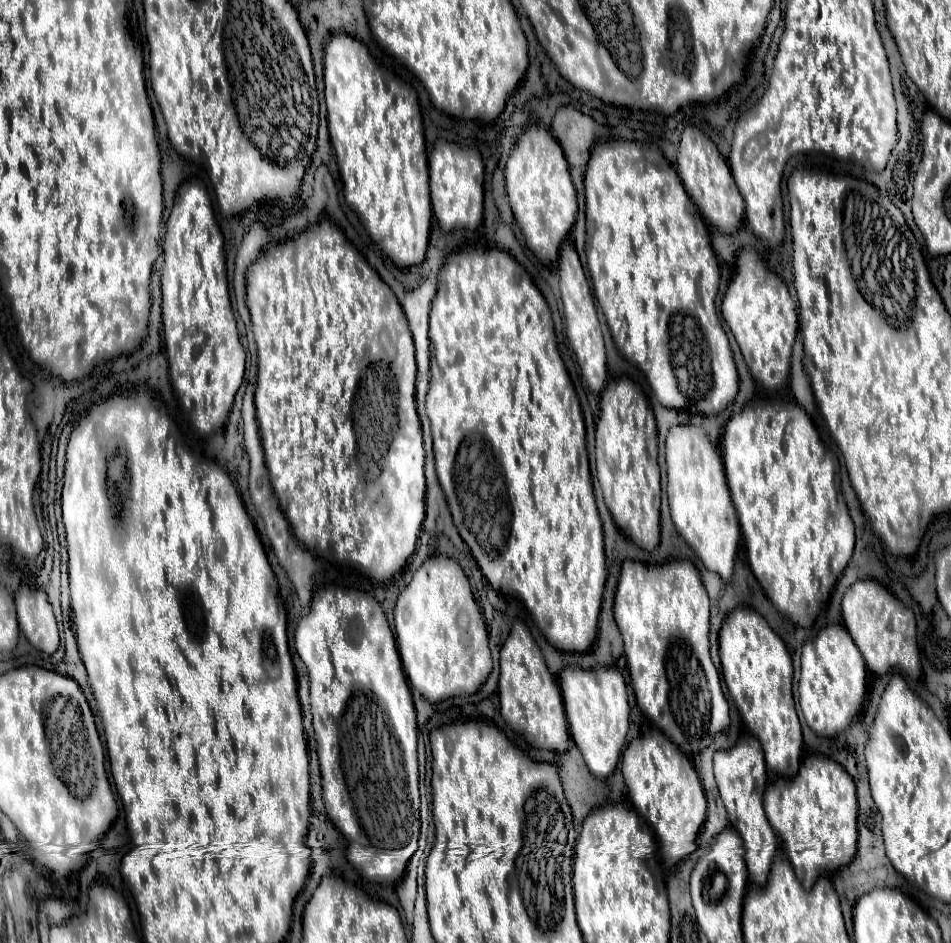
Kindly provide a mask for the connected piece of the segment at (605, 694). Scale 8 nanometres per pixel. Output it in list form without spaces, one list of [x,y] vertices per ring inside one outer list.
[[[569,667],[563,669],[559,681],[571,737],[577,749],[583,753],[589,771],[595,777],[605,779],[615,771],[623,751],[625,735],[629,731],[629,703],[627,703],[625,679],[617,667],[593,669],[593,671],[581,671]]]

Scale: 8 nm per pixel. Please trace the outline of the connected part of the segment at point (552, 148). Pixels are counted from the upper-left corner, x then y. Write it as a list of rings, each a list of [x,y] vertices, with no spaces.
[[[531,125],[519,137],[507,161],[505,187],[527,247],[543,265],[557,261],[561,241],[569,235],[577,217],[577,199],[565,155],[547,129]]]

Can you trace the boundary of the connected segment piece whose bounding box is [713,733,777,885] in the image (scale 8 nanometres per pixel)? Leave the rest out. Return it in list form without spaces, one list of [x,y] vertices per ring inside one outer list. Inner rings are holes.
[[[745,733],[737,741],[735,747],[715,753],[713,767],[715,767],[719,795],[721,795],[725,809],[727,809],[727,815],[729,815],[729,823],[731,823],[731,827],[737,829],[737,833],[743,839],[749,881],[753,885],[765,885],[765,881],[769,877],[771,863],[773,863],[773,855],[777,849],[777,837],[775,837],[773,829],[765,817],[765,811],[763,811],[763,791],[767,785],[763,749],[753,735]]]

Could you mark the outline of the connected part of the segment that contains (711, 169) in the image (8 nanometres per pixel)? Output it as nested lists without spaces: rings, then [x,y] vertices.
[[[687,127],[681,135],[679,145],[679,177],[685,185],[685,191],[693,199],[693,203],[699,207],[701,215],[721,233],[733,233],[743,221],[745,215],[745,203],[741,199],[741,193],[737,191],[737,185],[729,173],[729,167],[713,141],[697,127]]]

